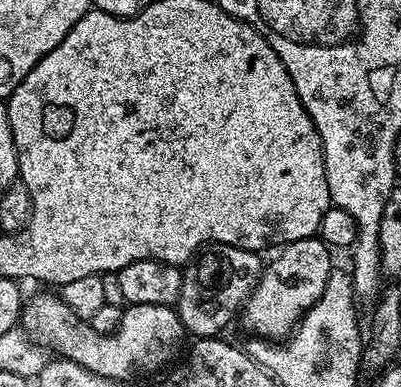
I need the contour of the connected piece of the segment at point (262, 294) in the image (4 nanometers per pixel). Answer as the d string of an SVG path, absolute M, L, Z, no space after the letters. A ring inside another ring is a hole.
M320 237L292 241L281 248L274 260L265 264L257 285L246 298L240 312L240 324L251 336L282 341L298 326L298 320L324 293L332 270L331 248Z

